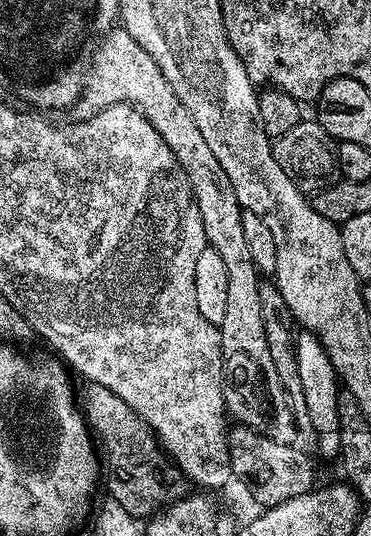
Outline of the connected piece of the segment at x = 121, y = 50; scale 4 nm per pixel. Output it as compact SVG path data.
M117 25L112 29L104 32L103 38L100 40L101 48L93 55L93 63L91 59L91 66L87 71L87 78L83 83L83 90L81 98L76 100L75 107L77 107L77 115L81 117L88 117L98 111L104 109L104 107L110 107L113 103L127 103L130 107L135 107L137 110L143 113L143 117L147 117L147 121L151 121L151 125L161 137L163 141L167 141L167 145L173 153L177 155L179 165L185 171L187 181L191 185L193 190L193 196L195 197L195 205L199 205L199 217L203 217L203 229L205 230L205 242L208 246L215 249L215 253L219 253L219 257L223 257L223 265L227 269L227 309L223 312L223 321L219 324L219 330L221 332L221 374L224 378L225 384L223 385L223 393L225 394L225 406L228 414L233 415L237 418L238 424L250 427L253 431L257 431L261 435L271 437L275 441L280 443L292 443L296 444L297 440L297 427L299 427L299 421L293 415L293 410L289 404L289 395L283 389L283 381L279 379L277 372L275 371L275 364L271 361L271 352L267 345L267 333L264 332L264 319L263 313L260 309L259 291L262 280L259 278L259 272L257 267L254 265L251 257L251 250L248 248L247 240L243 233L243 217L242 206L238 199L235 197L235 189L231 189L231 181L227 181L227 173L223 173L223 165L219 165L219 161L215 161L215 153L211 153L211 149L207 146L207 141L203 137L203 133L199 133L199 125L195 125L195 117L191 117L191 113L187 113L187 105L183 105L183 101L175 93L175 89L171 89L171 85L167 81L167 77L163 77L163 73L159 69L159 65L155 65L155 61L151 57L151 53L147 53L147 49L143 49L143 45L139 45L139 41L135 41L135 37L131 37L131 33L125 31L124 26Z

